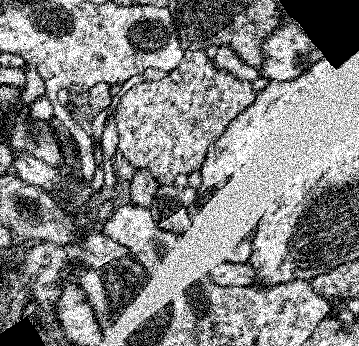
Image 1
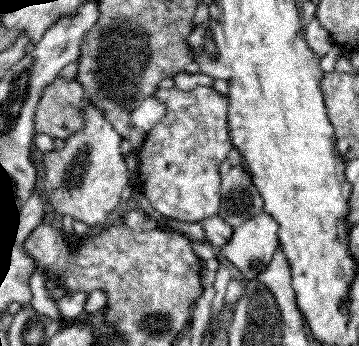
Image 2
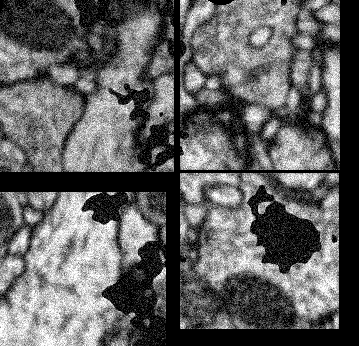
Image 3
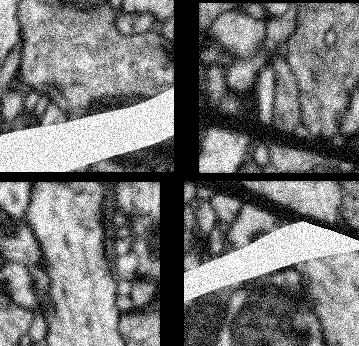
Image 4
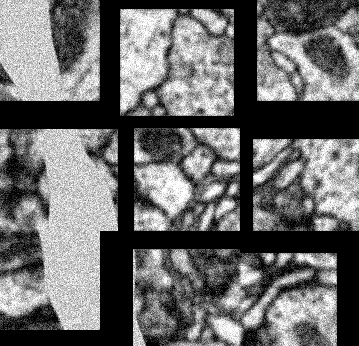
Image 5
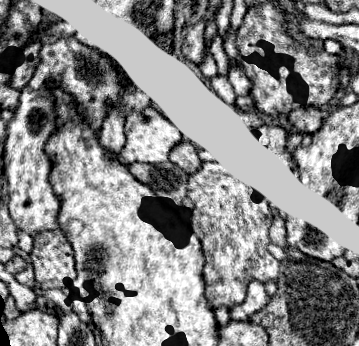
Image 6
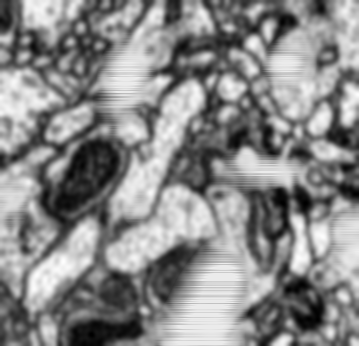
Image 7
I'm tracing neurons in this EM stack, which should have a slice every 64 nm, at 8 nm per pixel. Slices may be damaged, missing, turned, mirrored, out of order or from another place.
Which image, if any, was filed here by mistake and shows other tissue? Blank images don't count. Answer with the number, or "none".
7

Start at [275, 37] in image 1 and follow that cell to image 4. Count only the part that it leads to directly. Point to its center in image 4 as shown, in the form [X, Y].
[20, 246]

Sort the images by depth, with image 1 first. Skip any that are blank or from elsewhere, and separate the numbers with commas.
1, 5, 6, 2, 4, 3

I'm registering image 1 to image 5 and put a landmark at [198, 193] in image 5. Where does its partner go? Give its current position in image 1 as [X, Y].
[116, 201]

